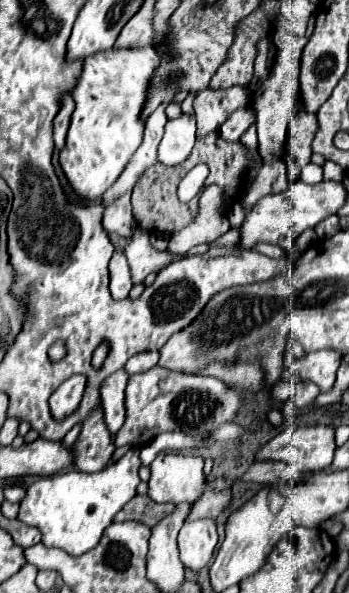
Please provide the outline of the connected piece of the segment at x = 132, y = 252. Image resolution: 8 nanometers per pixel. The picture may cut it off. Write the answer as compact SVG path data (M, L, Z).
M137 228L129 246L125 248L125 256L129 260L129 268L131 268L131 278L133 284L141 284L145 280L147 274L151 272L159 272L165 266L169 266L171 262L181 260L183 256L197 256L197 254L205 254L213 248L213 244L201 244L197 248L191 248L185 254L171 254L169 250L165 252L157 252L151 244L149 244L149 232Z

